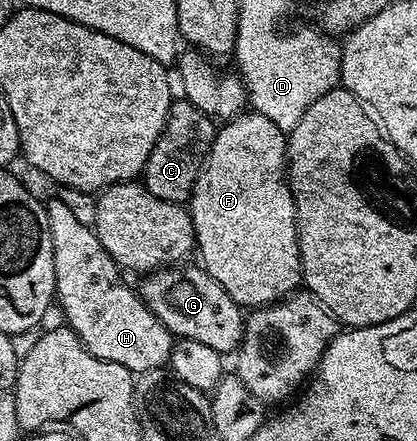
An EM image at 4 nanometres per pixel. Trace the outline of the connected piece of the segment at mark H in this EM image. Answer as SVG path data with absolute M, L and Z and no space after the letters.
M59 197L46 203L46 212L54 250L56 303L62 306L70 330L76 332L93 355L104 361L116 361L116 365L124 365L131 373L165 368L170 362L175 336L150 312L135 288L133 291L126 283L110 283L114 258L100 245L93 226L76 221Z

